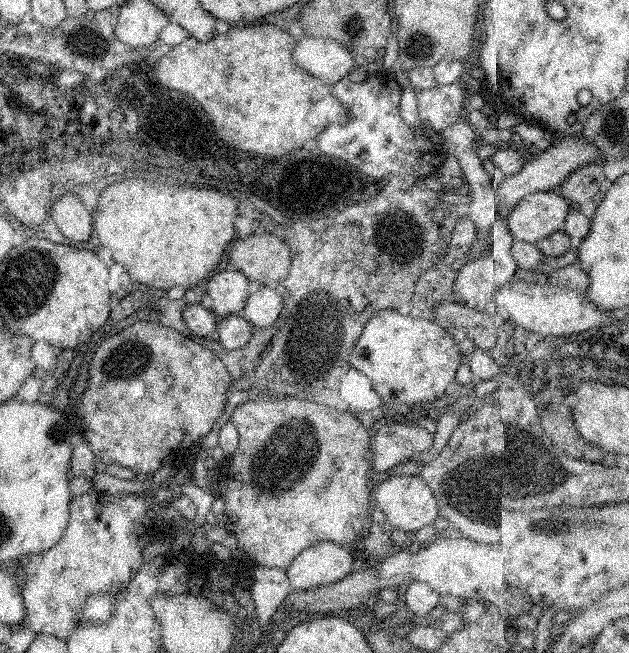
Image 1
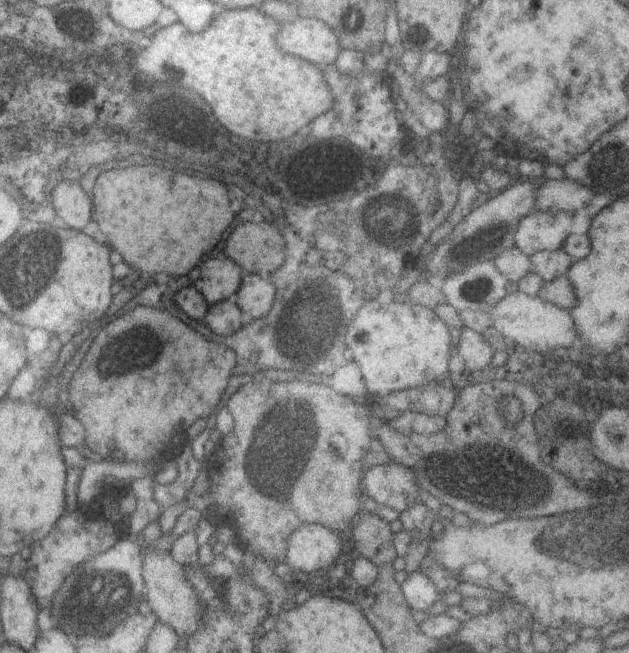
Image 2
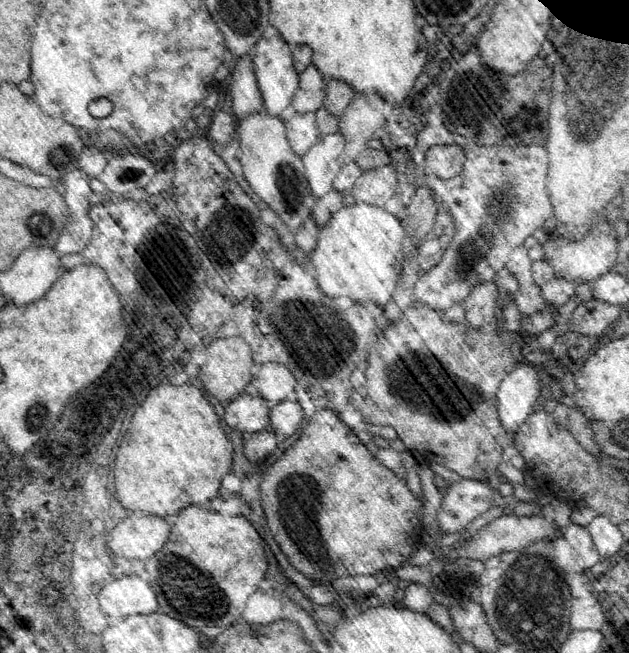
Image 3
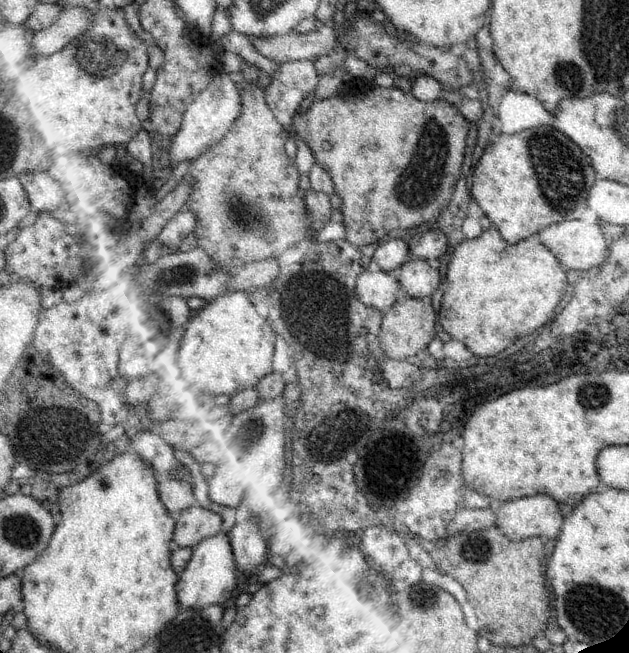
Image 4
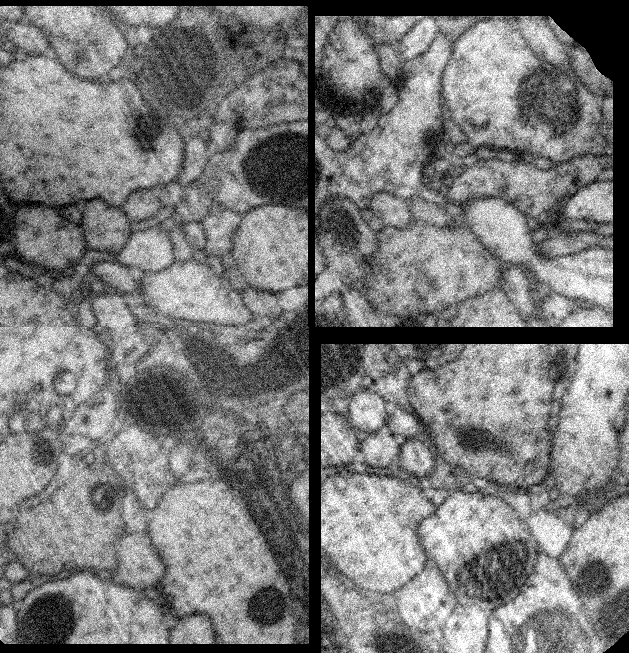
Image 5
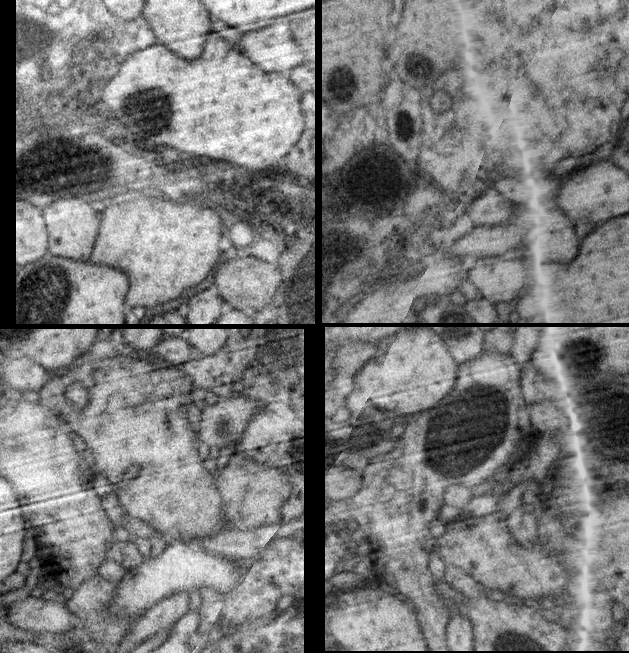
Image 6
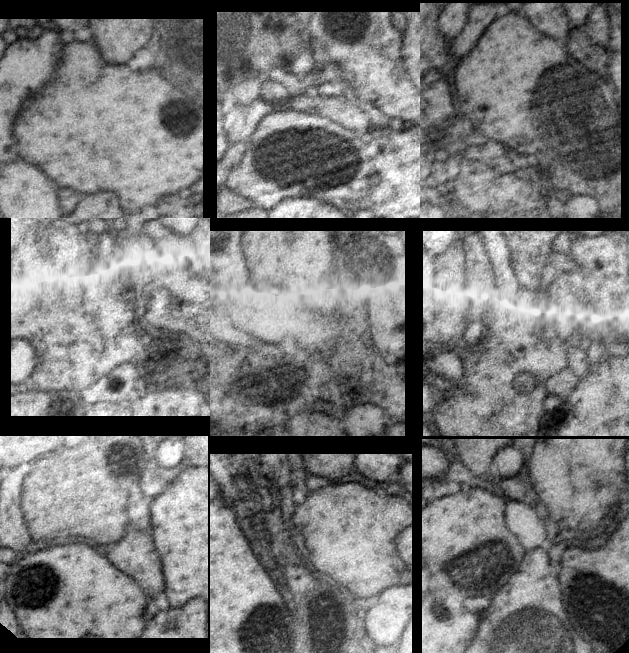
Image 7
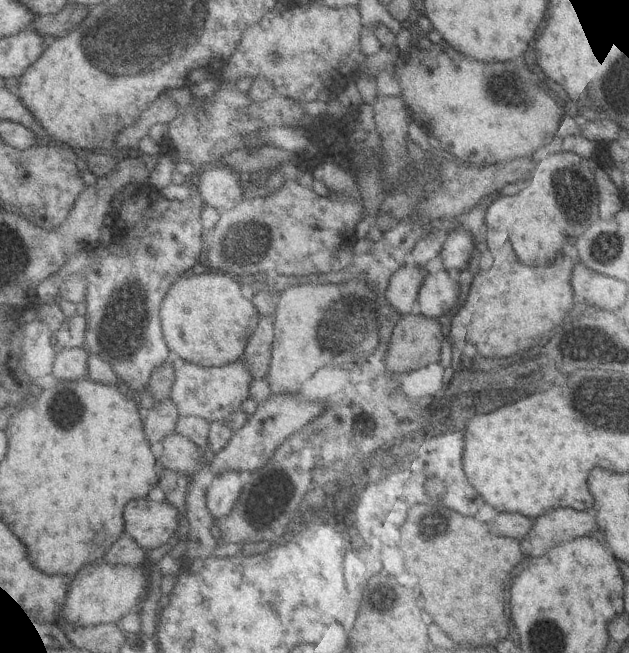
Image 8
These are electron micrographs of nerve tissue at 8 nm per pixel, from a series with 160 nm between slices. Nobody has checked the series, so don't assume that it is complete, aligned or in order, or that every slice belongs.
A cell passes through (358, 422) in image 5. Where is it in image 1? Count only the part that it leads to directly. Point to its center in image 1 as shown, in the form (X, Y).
(263, 309)

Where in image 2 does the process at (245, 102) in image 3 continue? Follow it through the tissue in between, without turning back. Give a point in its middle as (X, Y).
(552, 196)

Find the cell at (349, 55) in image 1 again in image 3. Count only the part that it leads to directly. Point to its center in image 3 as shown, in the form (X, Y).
(34, 272)

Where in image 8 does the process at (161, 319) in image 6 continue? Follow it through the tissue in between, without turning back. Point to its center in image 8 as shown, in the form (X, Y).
(456, 253)

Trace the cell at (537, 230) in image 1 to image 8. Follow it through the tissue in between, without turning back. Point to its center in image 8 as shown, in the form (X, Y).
(99, 592)

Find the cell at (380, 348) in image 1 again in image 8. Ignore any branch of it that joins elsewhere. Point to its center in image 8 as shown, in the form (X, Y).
(205, 318)

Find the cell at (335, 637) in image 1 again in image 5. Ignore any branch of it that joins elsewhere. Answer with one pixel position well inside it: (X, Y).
(533, 106)

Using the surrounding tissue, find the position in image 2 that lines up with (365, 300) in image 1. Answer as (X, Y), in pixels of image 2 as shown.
(364, 284)

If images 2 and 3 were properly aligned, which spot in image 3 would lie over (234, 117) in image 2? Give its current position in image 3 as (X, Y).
(92, 355)

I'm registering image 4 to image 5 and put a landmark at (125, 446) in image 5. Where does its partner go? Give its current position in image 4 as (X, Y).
(423, 514)

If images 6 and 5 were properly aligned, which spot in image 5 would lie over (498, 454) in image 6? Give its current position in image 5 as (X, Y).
(278, 121)

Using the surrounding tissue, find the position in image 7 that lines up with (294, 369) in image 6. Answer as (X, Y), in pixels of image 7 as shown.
(327, 329)

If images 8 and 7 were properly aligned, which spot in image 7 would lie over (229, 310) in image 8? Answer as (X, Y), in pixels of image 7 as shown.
(307, 258)

